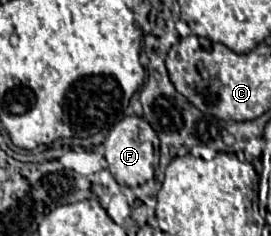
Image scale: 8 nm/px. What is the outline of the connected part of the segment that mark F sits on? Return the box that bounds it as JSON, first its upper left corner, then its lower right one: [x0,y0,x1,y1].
[103,115,159,187]

